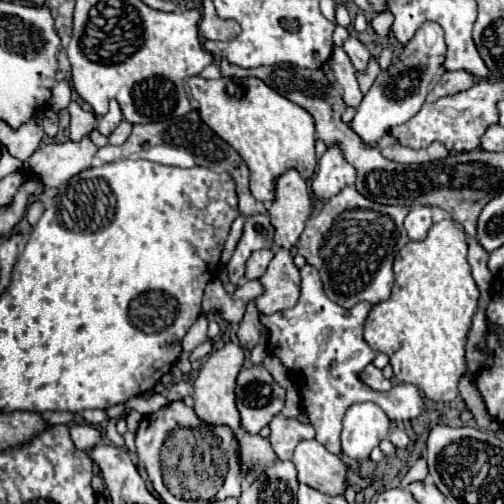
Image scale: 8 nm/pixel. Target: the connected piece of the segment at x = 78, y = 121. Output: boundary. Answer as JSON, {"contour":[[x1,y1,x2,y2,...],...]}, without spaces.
{"contour":[[74,100,68,104,68,112,72,116,72,120,70,120,70,140,78,142,92,132,92,128,96,126,96,116,92,112,84,112,82,106]]}

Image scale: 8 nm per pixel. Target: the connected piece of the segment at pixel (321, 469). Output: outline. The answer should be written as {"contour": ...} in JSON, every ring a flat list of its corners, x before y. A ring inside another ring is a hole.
{"contour":[[300,440,294,450,292,462,298,470,298,482,308,484,324,494,344,494,346,466,340,456,328,452,316,440]]}

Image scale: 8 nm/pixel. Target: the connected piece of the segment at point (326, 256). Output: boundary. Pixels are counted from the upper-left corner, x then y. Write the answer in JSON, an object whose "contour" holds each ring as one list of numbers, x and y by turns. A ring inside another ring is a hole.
{"contour":[[354,186,342,188,336,196,330,196,324,204,324,208,314,214,308,224,304,234,300,236,298,242,298,254,306,258,310,266,314,266,320,272,320,280,324,284,324,294,340,304,342,308,354,308,358,302,370,302,378,304,388,300,394,284,394,270,392,264,400,252,400,236,406,236,404,232,404,218,410,210,406,206,382,206,376,204,362,194,356,192]]}

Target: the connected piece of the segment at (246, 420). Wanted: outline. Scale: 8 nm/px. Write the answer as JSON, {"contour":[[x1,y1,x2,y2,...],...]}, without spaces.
{"contour":[[250,366,238,374,236,380,236,406,240,412,240,426,248,434,258,434,270,420,284,408,284,388,276,384,264,366]]}

